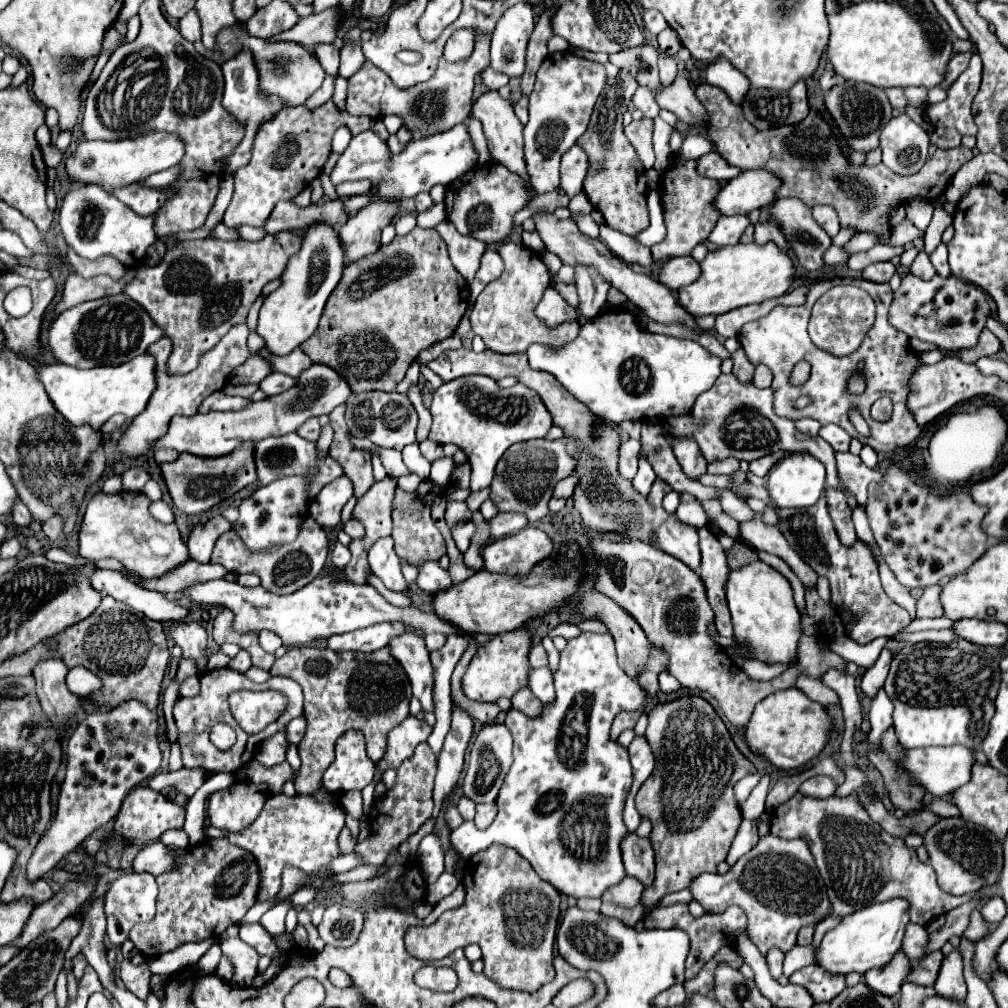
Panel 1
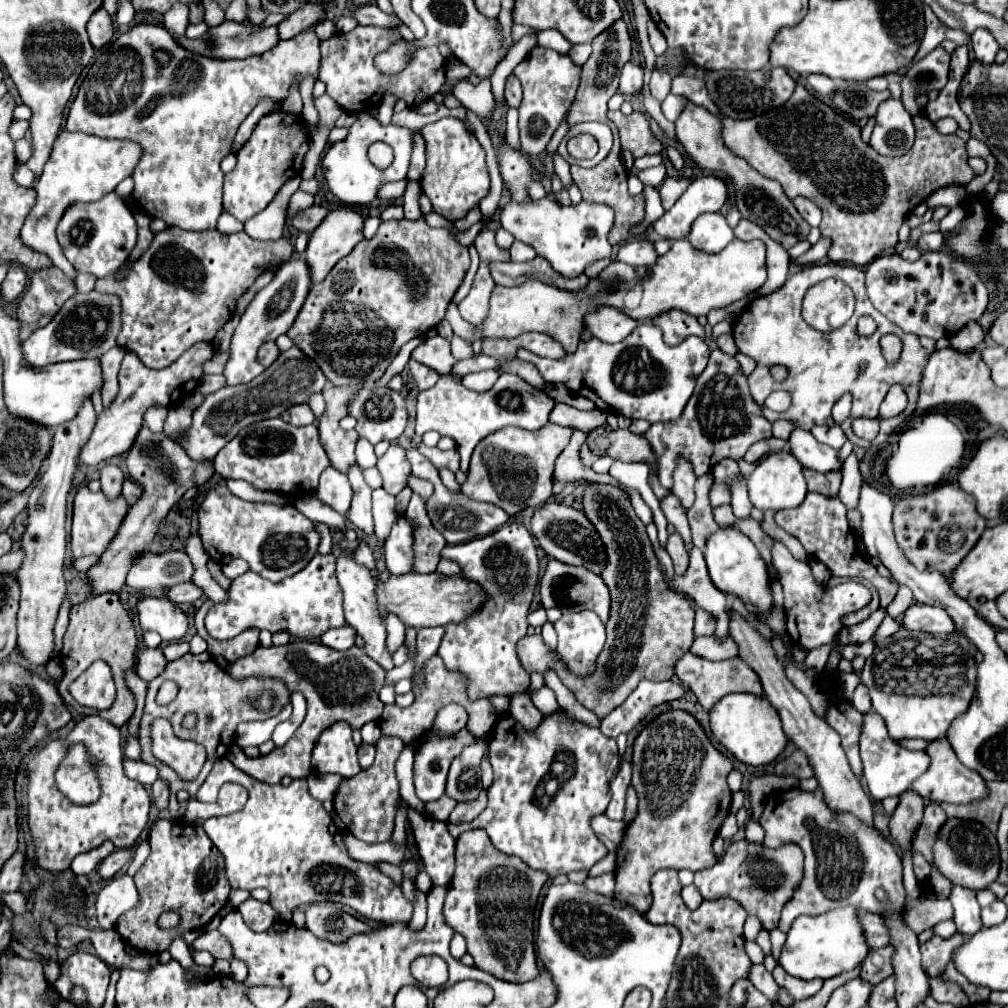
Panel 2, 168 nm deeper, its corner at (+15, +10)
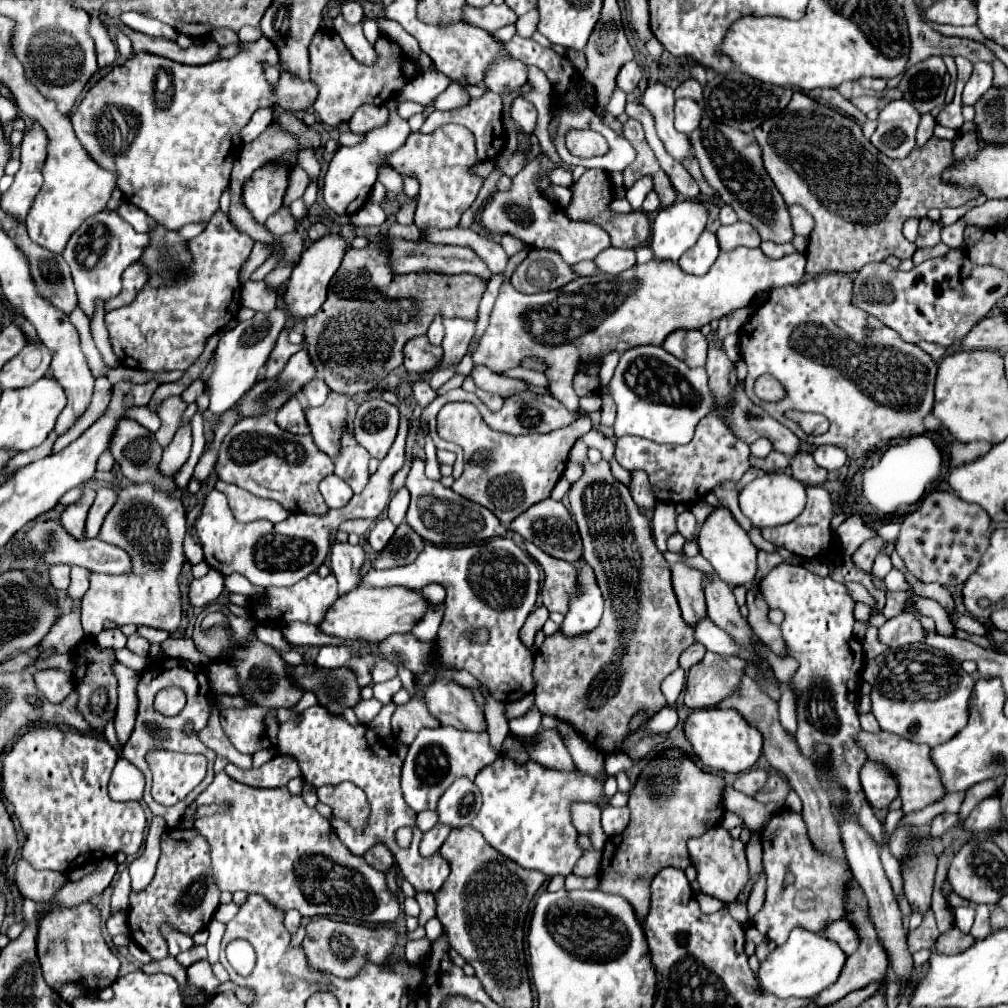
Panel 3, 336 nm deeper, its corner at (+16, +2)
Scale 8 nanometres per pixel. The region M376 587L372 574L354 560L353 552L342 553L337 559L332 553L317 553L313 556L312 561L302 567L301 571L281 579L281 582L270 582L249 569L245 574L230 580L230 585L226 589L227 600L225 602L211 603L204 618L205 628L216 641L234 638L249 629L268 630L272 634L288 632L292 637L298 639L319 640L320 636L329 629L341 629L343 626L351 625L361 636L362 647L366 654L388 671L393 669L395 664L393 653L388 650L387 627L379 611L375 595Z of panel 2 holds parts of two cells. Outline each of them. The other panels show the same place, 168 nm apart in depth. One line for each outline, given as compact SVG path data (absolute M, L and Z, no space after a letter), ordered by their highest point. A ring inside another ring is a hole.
M353 552L342 553L336 559L336 573L339 585L343 589L343 608L346 625L355 628L358 635L362 638L362 647L369 657L378 662L386 671L395 667L393 653L388 650L387 627L383 615L380 614L378 600L375 595L375 580L369 570L360 566L354 560Z
M332 553L315 554L301 571L281 582L270 582L249 569L230 580L226 592L227 600L220 604L211 603L204 618L207 632L216 641L234 638L249 629L268 630L272 634L288 632L298 639L319 640L327 630L346 626L343 589L339 585L336 557Z

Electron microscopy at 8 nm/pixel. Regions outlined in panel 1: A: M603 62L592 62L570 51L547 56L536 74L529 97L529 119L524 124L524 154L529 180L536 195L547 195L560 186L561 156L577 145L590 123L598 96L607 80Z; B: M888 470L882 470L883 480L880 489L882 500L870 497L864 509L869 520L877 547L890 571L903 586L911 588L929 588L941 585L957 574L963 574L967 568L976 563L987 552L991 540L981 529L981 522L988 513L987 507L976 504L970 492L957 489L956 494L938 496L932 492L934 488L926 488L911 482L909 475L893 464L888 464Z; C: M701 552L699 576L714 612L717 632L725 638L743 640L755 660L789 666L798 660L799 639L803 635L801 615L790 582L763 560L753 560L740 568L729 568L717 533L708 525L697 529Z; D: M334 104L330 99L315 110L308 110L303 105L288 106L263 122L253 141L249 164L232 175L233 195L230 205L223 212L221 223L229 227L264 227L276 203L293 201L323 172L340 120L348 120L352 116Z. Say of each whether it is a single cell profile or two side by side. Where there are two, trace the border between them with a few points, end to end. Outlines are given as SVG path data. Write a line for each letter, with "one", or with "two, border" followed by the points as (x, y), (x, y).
A: one
B: one
C: two, border (730, 568), (724, 582), (724, 590), (734, 636)
D: one

